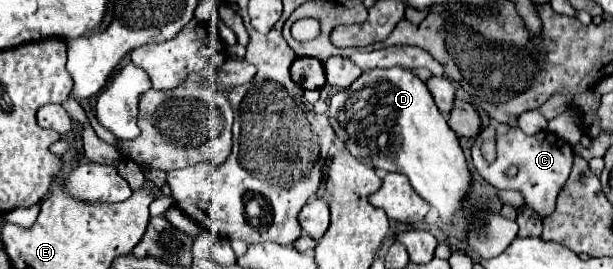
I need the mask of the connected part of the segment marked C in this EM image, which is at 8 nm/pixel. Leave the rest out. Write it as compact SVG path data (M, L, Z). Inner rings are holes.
M494 125L484 127L476 137L474 137L474 145L472 145L472 161L478 169L478 173L496 189L516 189L522 193L524 197L524 205L530 207L532 211L536 211L540 217L546 217L554 211L556 205L556 197L562 189L562 185L568 179L570 167L572 167L572 157L574 151L570 147L570 143L566 143L564 139L558 139L554 133L550 131L540 131L536 135L526 135L522 129L510 129L506 135L498 137L498 159L494 163L486 163L482 153L480 153L480 145L482 145L482 137L492 137ZM516 165L518 167L518 175L514 179L508 179L504 175L504 171Z

